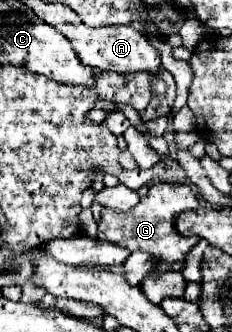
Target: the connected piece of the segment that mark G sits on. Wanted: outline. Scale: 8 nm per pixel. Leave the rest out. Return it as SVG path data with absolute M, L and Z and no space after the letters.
M152 183L148 189L148 195L140 199L140 203L132 211L112 211L102 209L102 221L98 225L98 239L116 243L118 247L124 247L128 251L148 251L152 257L160 261L156 267L156 273L166 271L182 271L184 269L184 257L186 253L200 241L196 237L184 237L176 231L174 219L178 213L188 211L190 207L198 207L200 199L198 193L192 189L192 185L184 183Z

